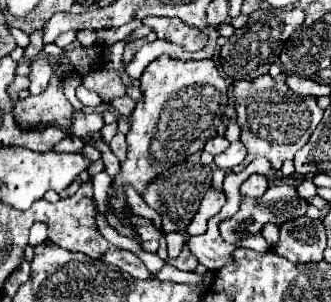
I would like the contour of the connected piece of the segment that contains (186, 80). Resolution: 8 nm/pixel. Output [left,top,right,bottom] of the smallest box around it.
[109,56,227,236]

